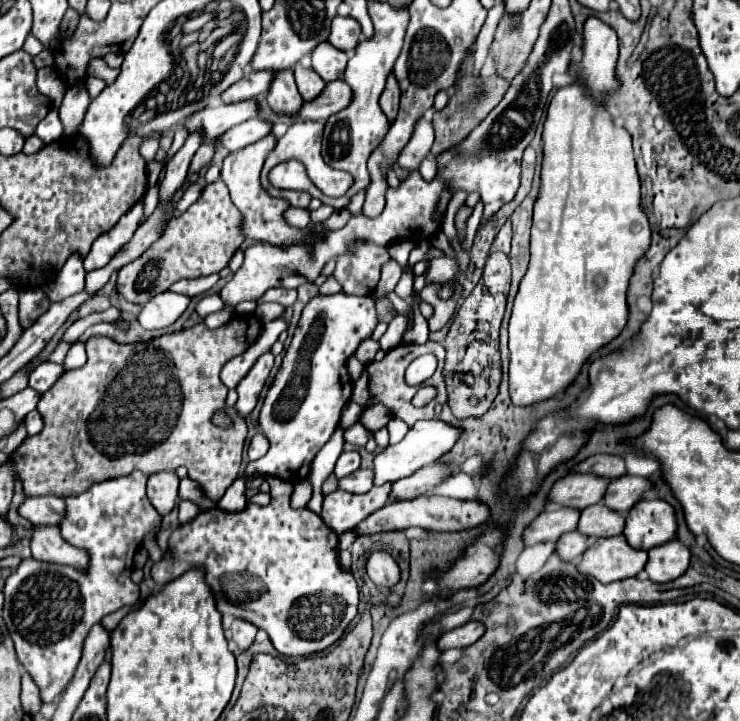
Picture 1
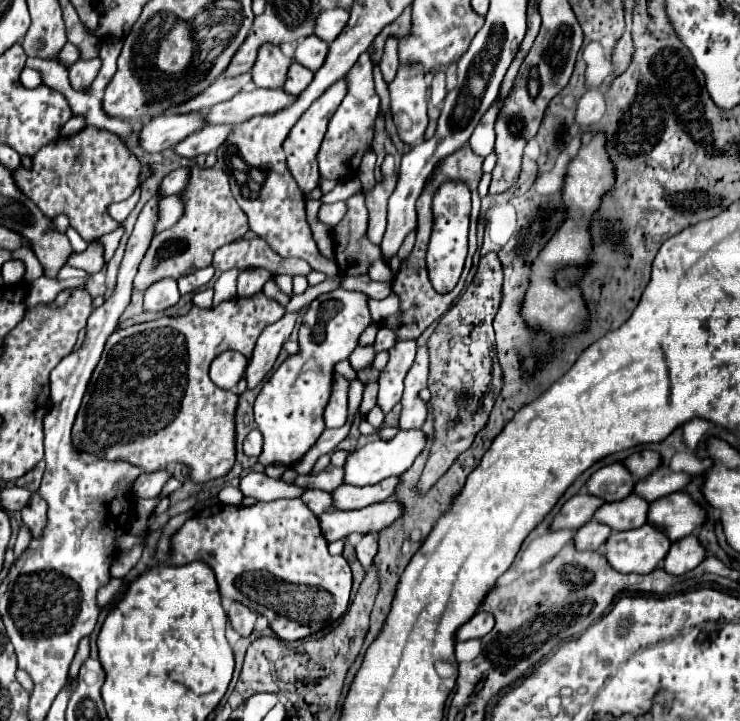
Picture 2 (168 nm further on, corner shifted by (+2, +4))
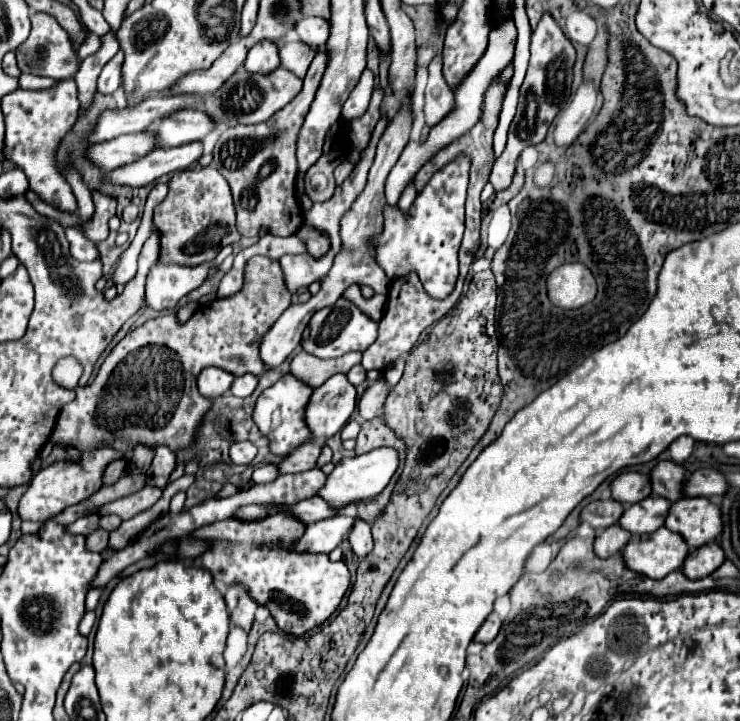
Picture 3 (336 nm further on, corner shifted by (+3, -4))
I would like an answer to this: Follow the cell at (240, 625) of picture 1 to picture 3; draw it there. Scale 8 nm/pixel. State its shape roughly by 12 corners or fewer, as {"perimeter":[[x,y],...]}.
{"perimeter":[[244,585],[226,589],[230,621],[250,631],[258,603]]}

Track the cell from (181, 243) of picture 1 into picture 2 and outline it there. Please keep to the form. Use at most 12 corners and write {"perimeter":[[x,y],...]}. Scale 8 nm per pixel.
{"perimeter":[[193,165],[185,215],[153,237],[133,287],[209,267],[249,231],[221,169]]}

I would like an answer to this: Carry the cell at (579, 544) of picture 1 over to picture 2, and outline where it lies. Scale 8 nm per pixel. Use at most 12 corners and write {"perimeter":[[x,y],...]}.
{"perimeter":[[597,521],[579,527],[575,549],[597,551],[611,529]]}

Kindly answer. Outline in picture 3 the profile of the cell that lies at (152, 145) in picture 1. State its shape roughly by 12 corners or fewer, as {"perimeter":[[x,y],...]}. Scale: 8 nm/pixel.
{"perimeter":[[20,75],[22,89],[48,89],[56,81],[38,75]]}

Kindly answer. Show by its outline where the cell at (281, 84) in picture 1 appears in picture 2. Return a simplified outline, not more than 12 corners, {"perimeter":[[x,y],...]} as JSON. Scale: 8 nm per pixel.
{"perimeter":[[263,45],[253,65],[253,83],[283,89],[287,59],[279,47]]}

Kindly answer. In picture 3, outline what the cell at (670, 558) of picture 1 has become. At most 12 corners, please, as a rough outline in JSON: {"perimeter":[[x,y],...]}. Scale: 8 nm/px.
{"perimeter":[[718,543],[694,549],[684,561],[684,575],[702,579],[724,563]]}

